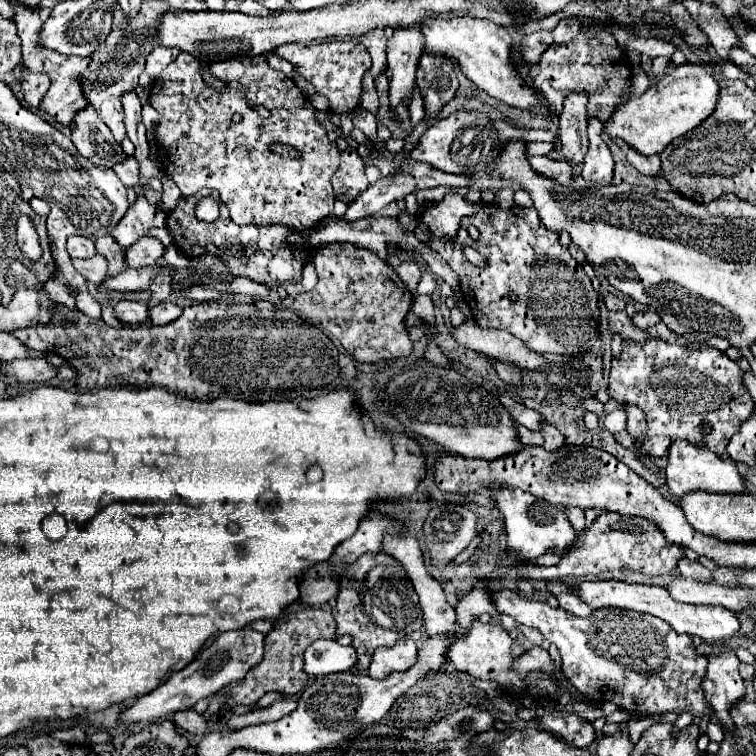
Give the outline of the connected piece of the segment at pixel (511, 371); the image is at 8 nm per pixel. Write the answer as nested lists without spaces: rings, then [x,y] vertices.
[[[492,361],[492,365],[504,383],[508,383],[508,385],[520,385],[522,383],[522,371],[518,371],[518,367],[512,367],[512,365],[506,365],[500,361]]]

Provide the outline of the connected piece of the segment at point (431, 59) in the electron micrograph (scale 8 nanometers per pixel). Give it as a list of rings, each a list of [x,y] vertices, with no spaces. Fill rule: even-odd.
[[[424,53],[418,65],[416,79],[424,99],[426,115],[430,117],[436,117],[436,113],[454,97],[458,89],[454,63],[452,59],[444,59],[442,55]]]

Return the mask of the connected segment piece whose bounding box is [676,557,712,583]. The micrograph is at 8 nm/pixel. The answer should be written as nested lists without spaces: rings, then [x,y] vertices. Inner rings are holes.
[[[686,557],[678,561],[676,573],[684,575],[684,577],[690,577],[690,579],[694,579],[694,581],[702,581],[702,583],[712,581],[712,573],[710,573],[706,567],[702,567],[700,563],[690,561],[690,559],[686,559]]]

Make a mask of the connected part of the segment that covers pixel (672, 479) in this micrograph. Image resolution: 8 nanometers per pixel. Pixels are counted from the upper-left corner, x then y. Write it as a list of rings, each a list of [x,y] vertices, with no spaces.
[[[676,439],[672,447],[668,449],[668,465],[664,469],[666,473],[666,485],[674,497],[682,497],[688,491],[712,491],[712,493],[744,493],[746,485],[740,479],[740,473],[732,461],[720,461],[720,457],[708,449],[698,449],[694,443],[684,443],[684,439]]]

